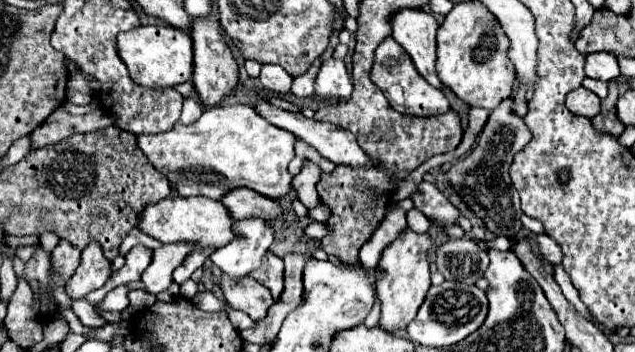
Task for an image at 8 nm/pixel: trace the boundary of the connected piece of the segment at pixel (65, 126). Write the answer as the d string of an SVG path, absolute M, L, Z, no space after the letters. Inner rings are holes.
M59 106L45 124L41 124L33 134L31 134L31 148L45 148L51 144L57 144L73 134L89 134L97 132L101 128L111 126L113 120L105 110L95 110L85 116L71 116Z

